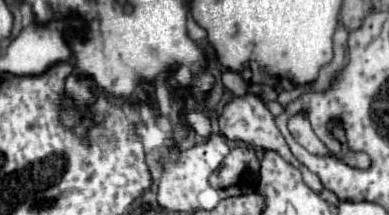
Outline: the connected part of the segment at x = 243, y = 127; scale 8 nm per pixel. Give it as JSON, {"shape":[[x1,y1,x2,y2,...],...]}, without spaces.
{"shape":[[246,94,246,96,234,98,230,104,224,106,224,112,220,114,220,132,222,132,228,140,236,140,236,142,244,142,244,144,248,144,248,146,258,146,258,148,268,148,268,150,278,152,288,164,292,164,294,168,298,168,298,170,302,172,306,186,310,186,314,192,320,192,320,190,324,188,322,182,320,182,320,178,318,178,314,172,310,172,302,162,298,162,298,160,294,158,294,154,290,152,290,148,288,148,288,144,286,144,284,136,280,134,280,130,278,130,278,126,276,126,274,120,276,120,276,118,270,114,270,110,266,108,266,104,262,102,260,96,256,96,256,94]]}

